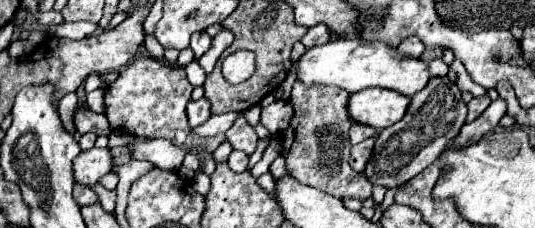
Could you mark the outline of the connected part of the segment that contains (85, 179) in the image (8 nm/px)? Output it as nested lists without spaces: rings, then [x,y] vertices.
[[[92,148],[80,152],[72,162],[74,180],[84,186],[96,184],[104,174],[110,172],[110,168],[112,168],[112,160],[108,148]]]

